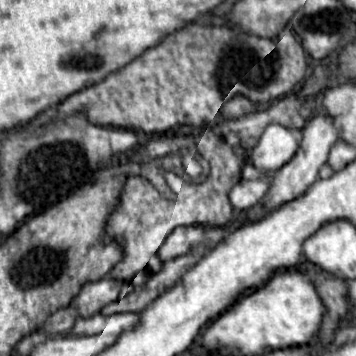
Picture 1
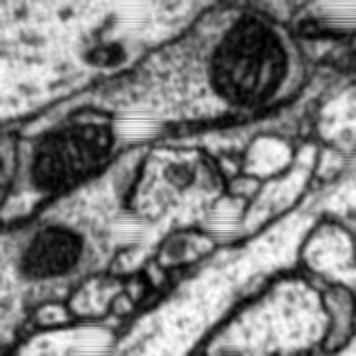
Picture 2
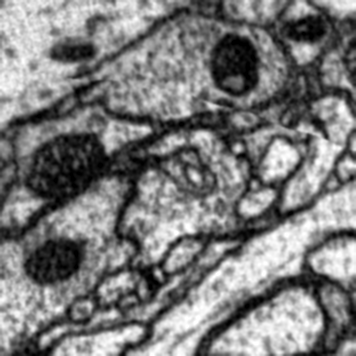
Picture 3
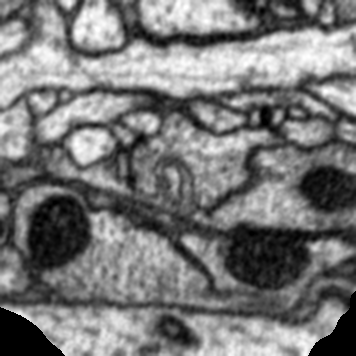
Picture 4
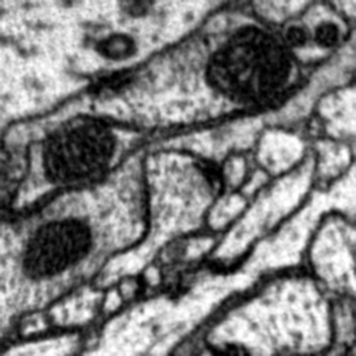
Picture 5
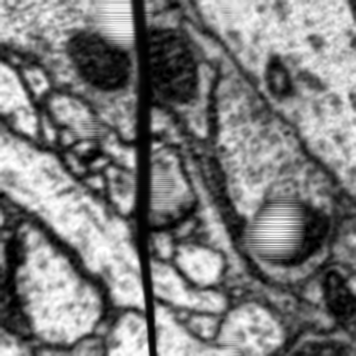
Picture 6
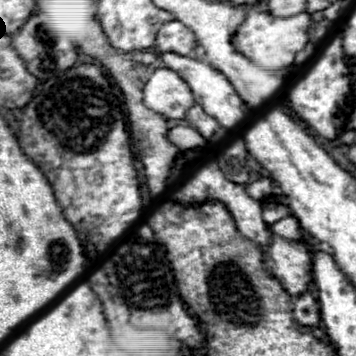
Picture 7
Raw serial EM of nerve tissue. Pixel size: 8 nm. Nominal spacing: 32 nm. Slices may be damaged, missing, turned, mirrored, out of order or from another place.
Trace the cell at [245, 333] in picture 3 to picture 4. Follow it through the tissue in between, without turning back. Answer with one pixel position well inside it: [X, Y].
[176, 0]

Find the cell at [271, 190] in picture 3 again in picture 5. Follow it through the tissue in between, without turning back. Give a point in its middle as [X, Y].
[229, 207]

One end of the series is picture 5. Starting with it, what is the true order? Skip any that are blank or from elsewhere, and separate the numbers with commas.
5, 7, 2, 6, 4, 1, 3

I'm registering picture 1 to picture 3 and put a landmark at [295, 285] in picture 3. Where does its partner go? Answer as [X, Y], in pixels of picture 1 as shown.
[290, 273]

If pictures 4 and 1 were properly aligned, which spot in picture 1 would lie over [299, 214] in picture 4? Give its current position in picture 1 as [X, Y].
[52, 227]

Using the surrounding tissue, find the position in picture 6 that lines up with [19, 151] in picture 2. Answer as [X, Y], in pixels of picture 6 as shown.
[165, 17]

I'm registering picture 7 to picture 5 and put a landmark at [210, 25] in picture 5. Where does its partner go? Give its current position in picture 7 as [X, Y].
[35, 150]

